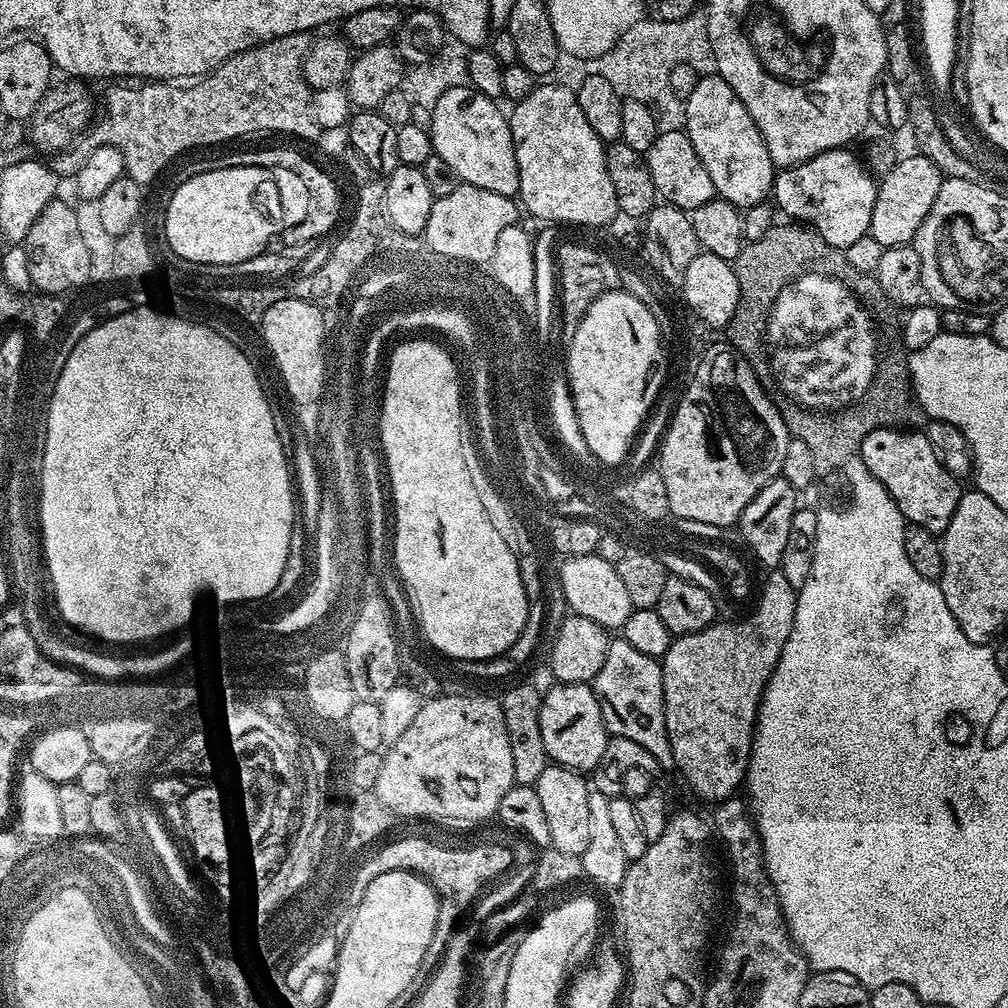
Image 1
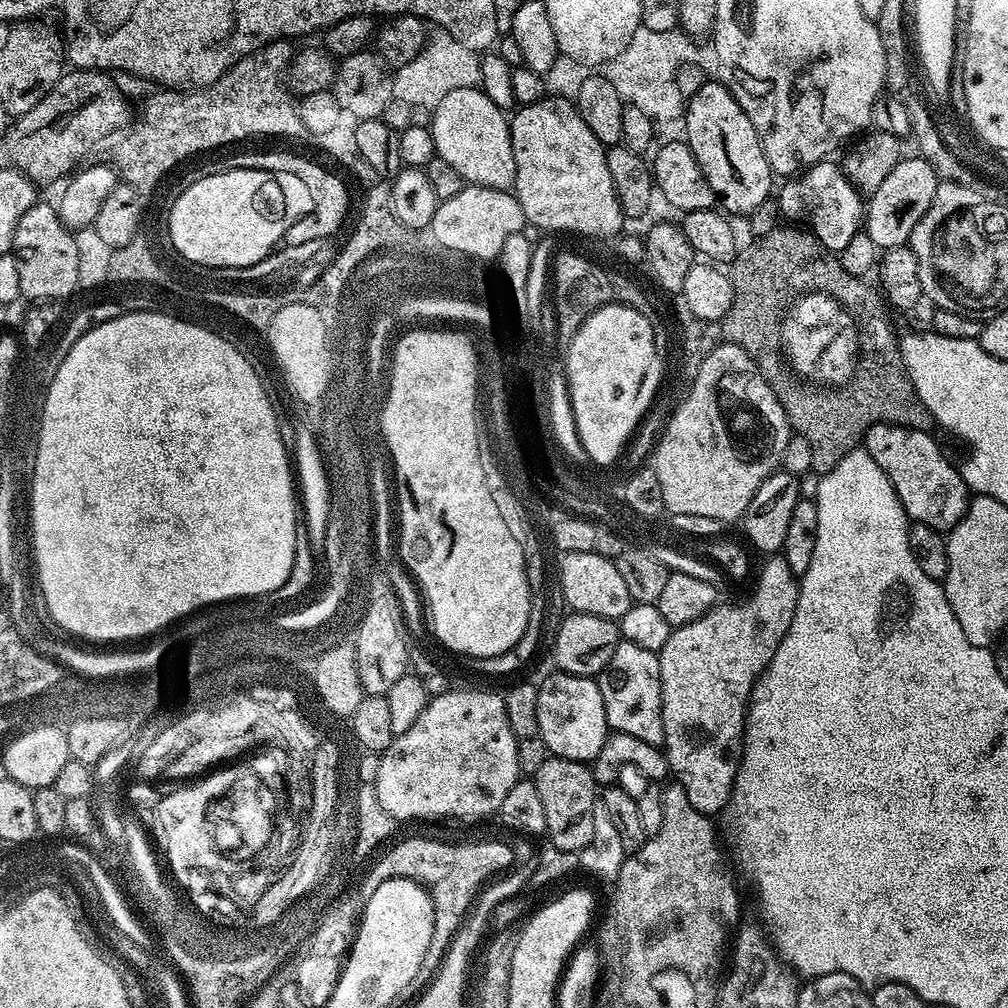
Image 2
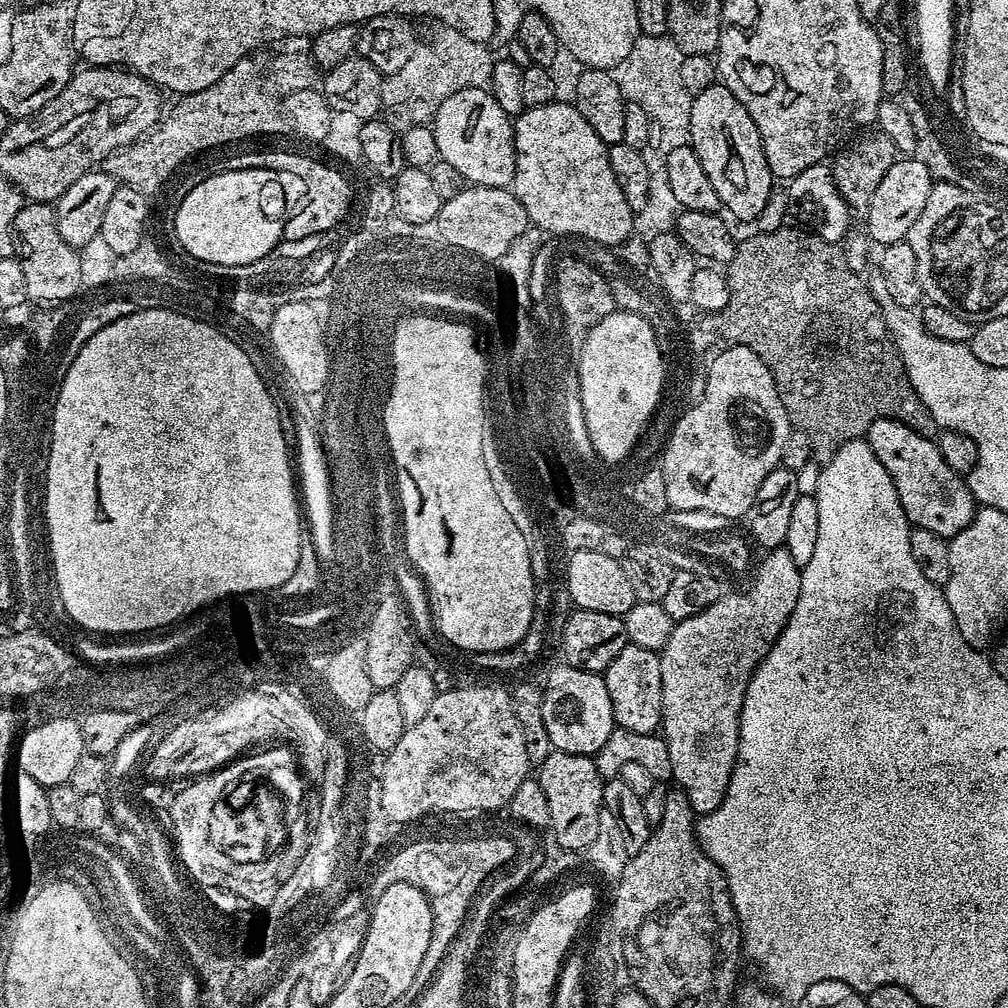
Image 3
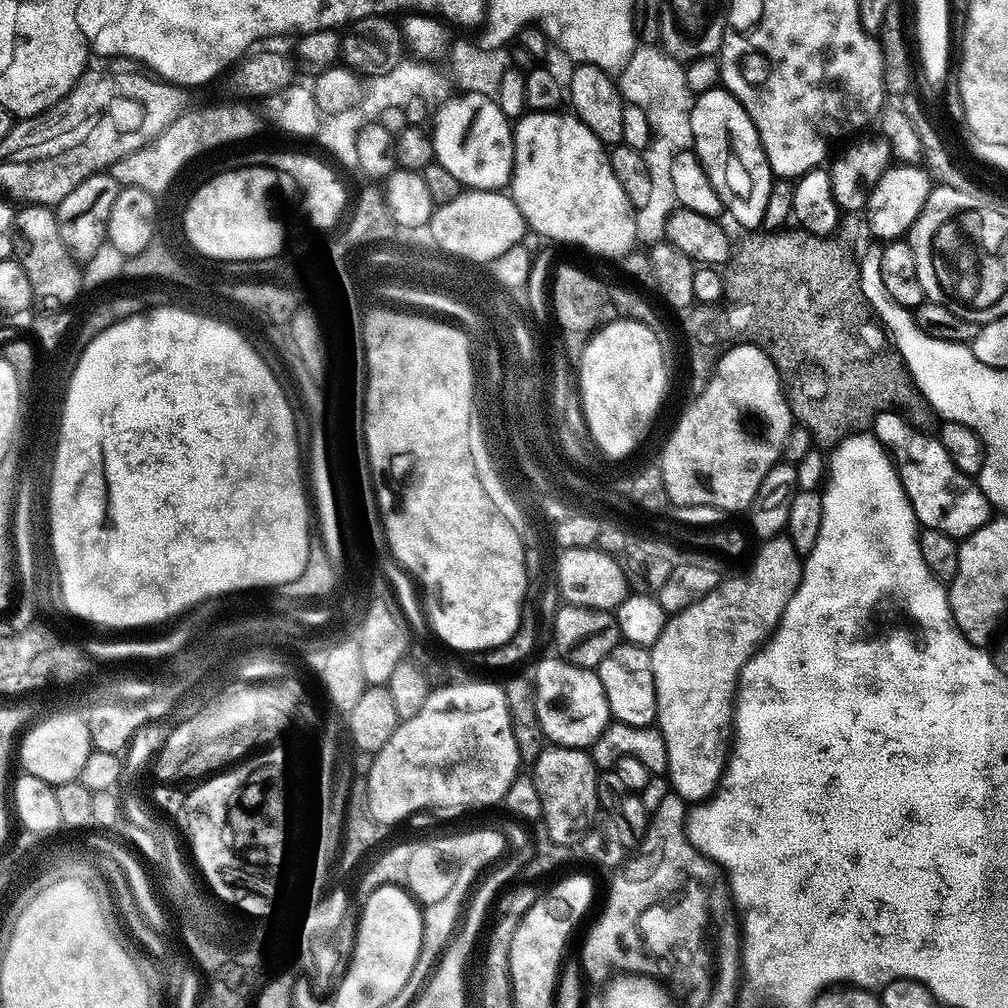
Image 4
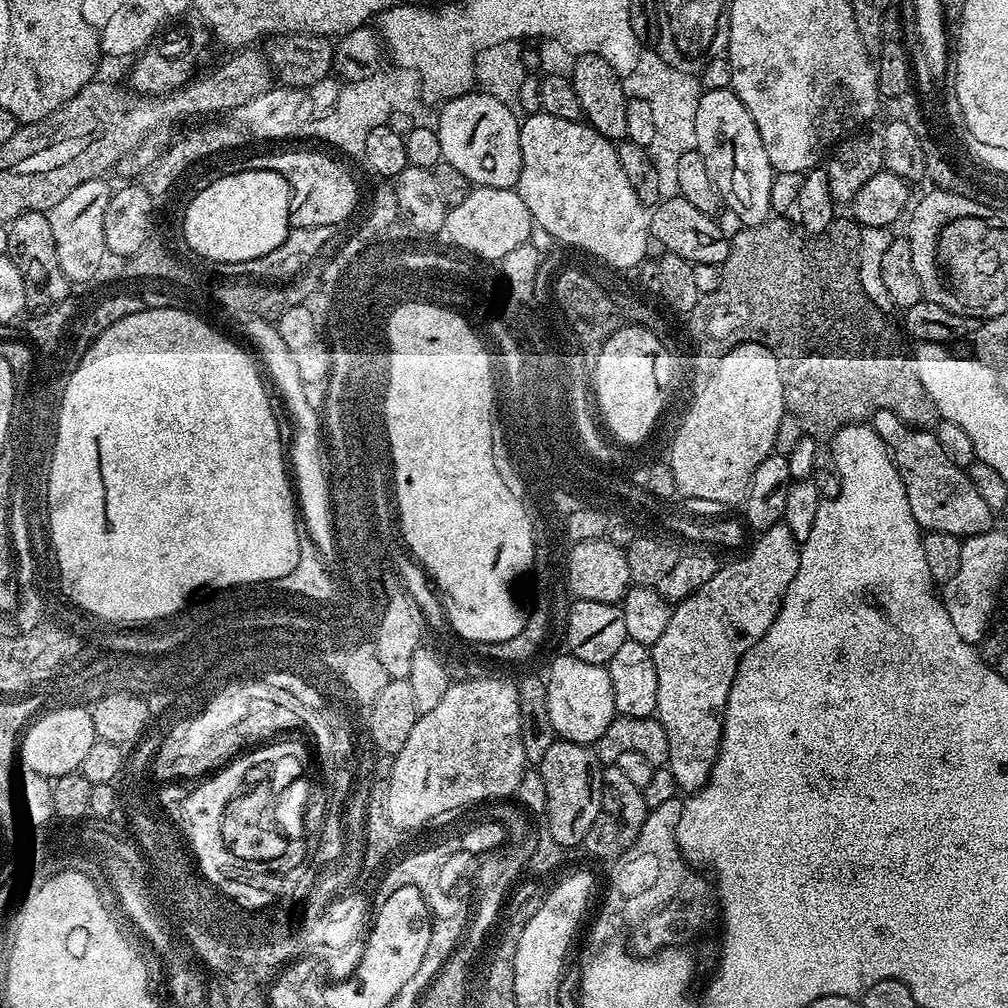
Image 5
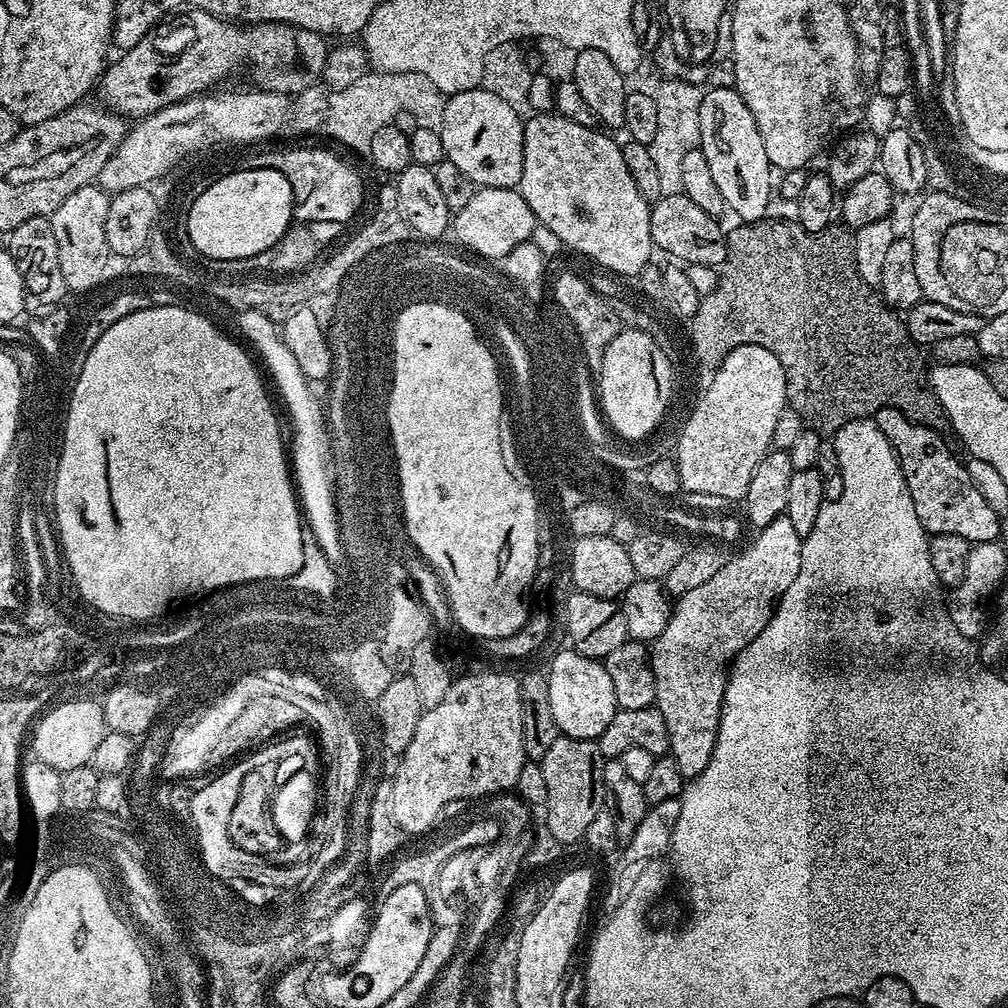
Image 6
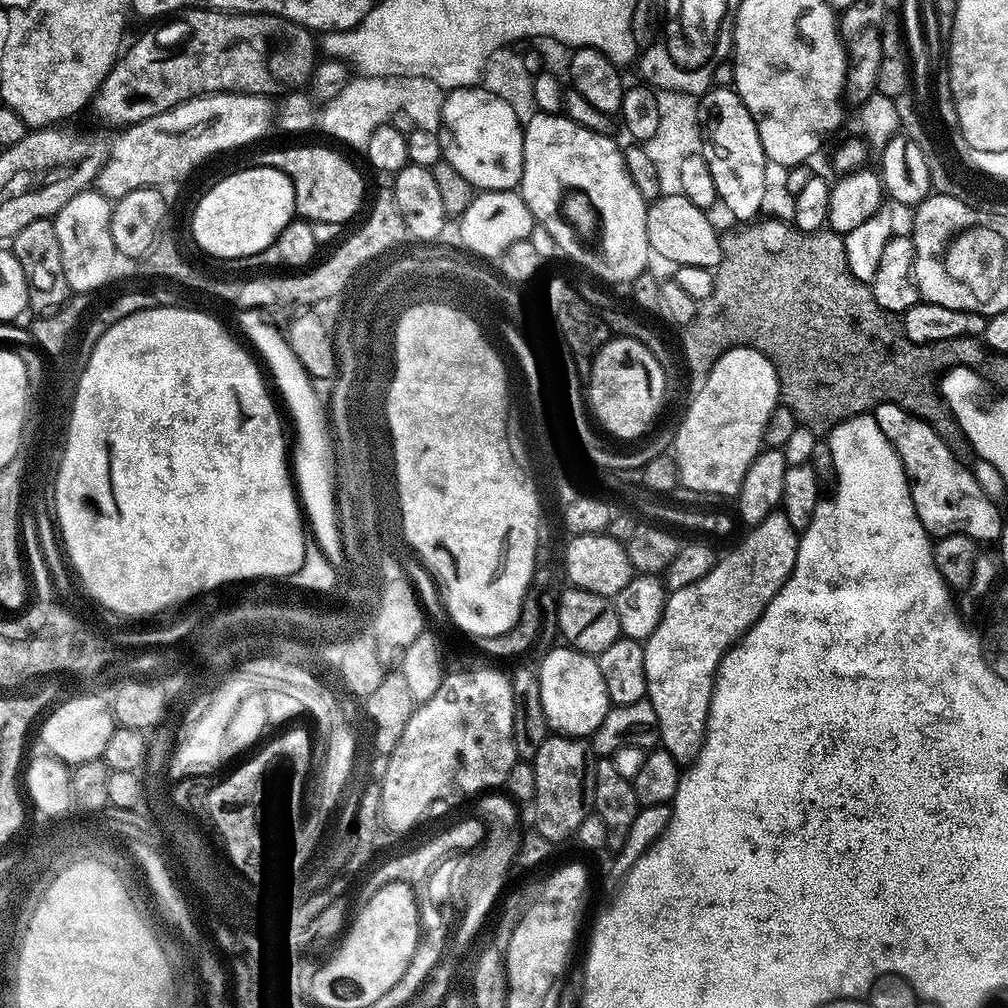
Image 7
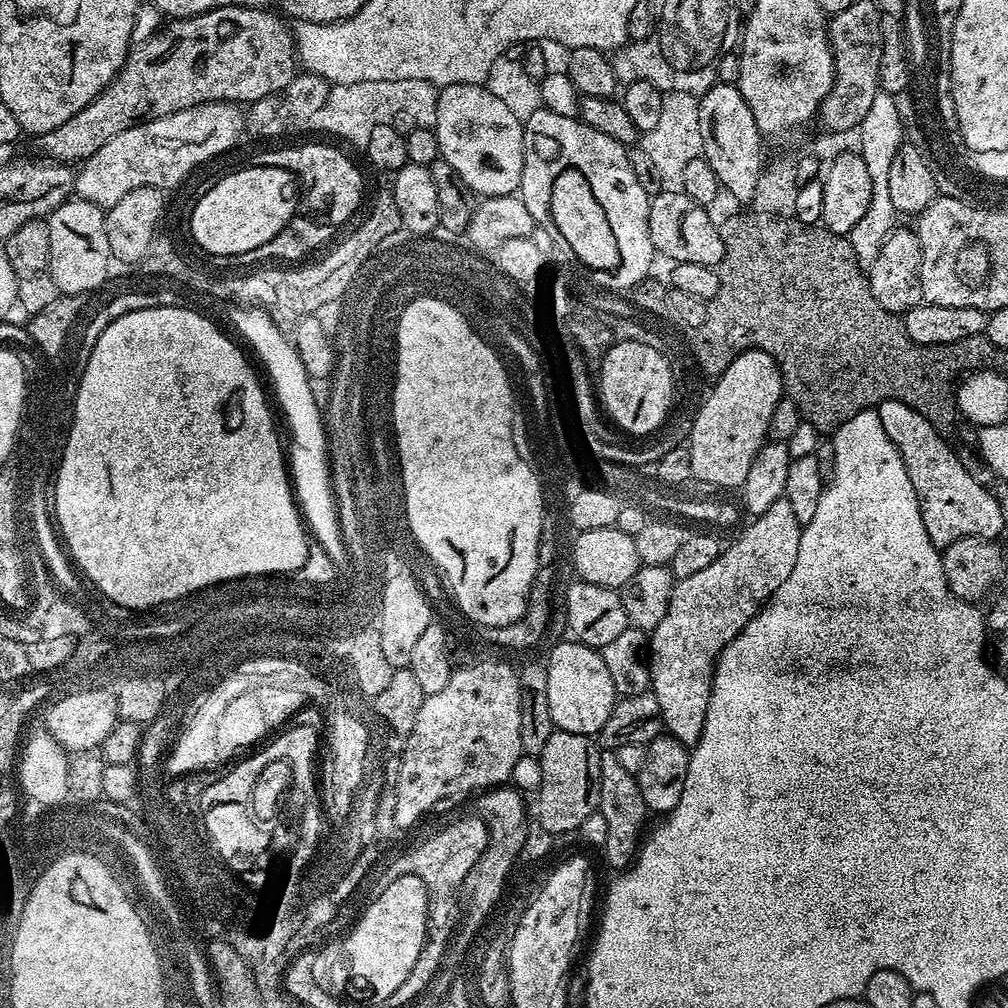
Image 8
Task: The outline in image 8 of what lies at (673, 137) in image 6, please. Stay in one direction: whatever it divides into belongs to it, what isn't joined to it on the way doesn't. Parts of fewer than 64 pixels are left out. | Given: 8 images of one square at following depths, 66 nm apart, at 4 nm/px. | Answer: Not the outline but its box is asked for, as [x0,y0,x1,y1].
[643,92,704,192]

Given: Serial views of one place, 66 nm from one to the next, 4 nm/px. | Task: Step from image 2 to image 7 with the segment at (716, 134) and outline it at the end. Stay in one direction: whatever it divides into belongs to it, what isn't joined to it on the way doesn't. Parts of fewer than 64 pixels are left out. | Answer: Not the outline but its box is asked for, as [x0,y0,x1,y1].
[699,86,769,222]

